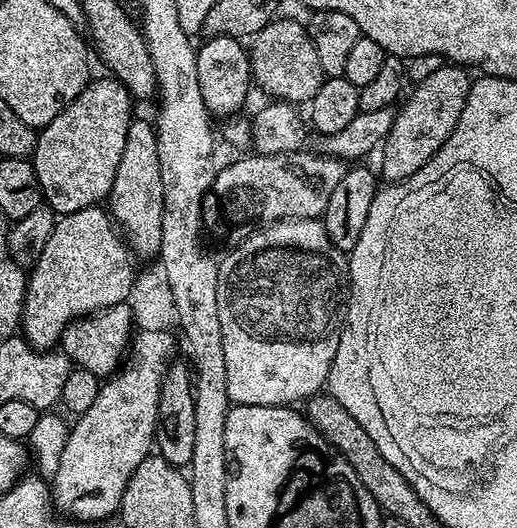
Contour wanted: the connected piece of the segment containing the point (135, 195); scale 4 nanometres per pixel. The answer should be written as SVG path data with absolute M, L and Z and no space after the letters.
M132 120L129 133L125 135L125 151L121 151L121 163L117 167L117 175L113 179L109 212L127 242L127 248L136 258L158 258L161 247L161 215L163 214L163 188L161 187L161 163L157 163L157 135L155 126L150 120Z

